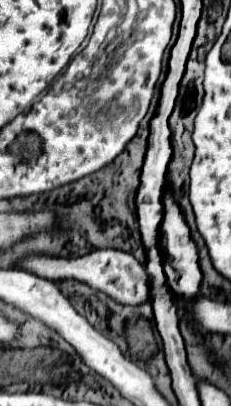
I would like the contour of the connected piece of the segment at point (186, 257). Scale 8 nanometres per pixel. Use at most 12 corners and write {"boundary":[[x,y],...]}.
{"boundary":[[166,183],[158,245],[166,283],[198,297],[198,249]]}

